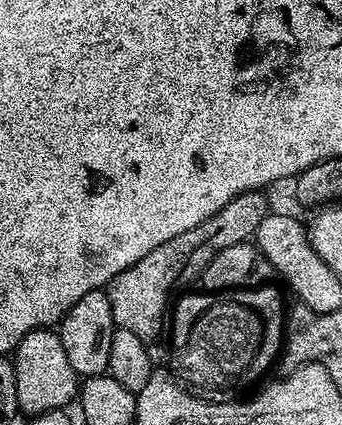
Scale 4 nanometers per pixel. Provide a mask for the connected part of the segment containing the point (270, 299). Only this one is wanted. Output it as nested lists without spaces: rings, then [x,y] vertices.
[[[273,286],[235,288],[228,292],[196,291],[181,301],[178,299],[172,309],[173,357],[170,358],[168,367],[172,375],[198,397],[229,398],[234,395],[232,392],[241,392],[248,384],[255,383],[272,366],[273,359],[276,356],[278,359],[283,348],[287,308],[286,305],[281,305],[281,296]]]

